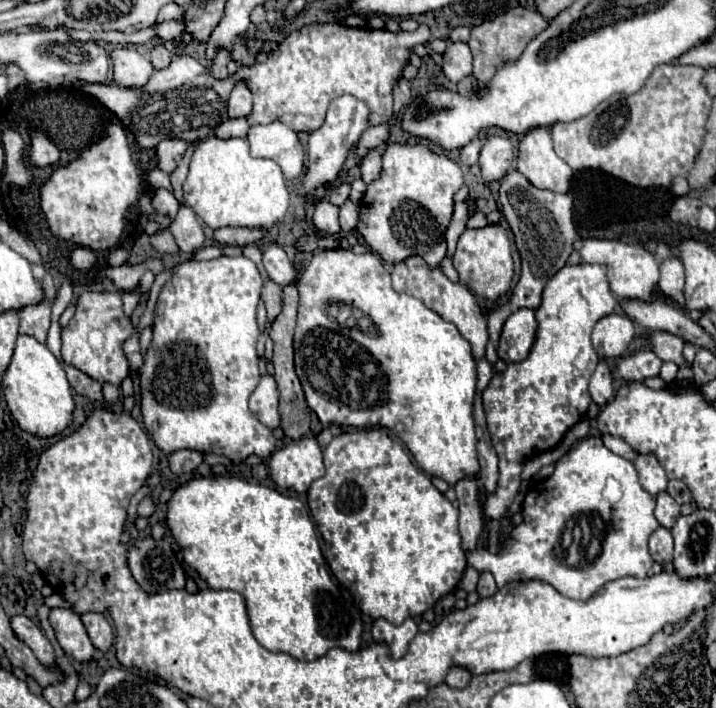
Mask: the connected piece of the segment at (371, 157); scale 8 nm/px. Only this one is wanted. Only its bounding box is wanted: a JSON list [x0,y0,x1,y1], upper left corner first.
[360,150,382,184]

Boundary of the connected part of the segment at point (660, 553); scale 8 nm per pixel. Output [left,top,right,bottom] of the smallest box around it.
[648,528,672,564]

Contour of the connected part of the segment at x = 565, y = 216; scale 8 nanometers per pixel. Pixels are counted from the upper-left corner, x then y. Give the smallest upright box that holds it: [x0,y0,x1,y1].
[486,170,578,366]

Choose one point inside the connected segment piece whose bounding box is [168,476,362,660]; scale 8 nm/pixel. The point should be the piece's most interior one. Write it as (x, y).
(249, 538)

